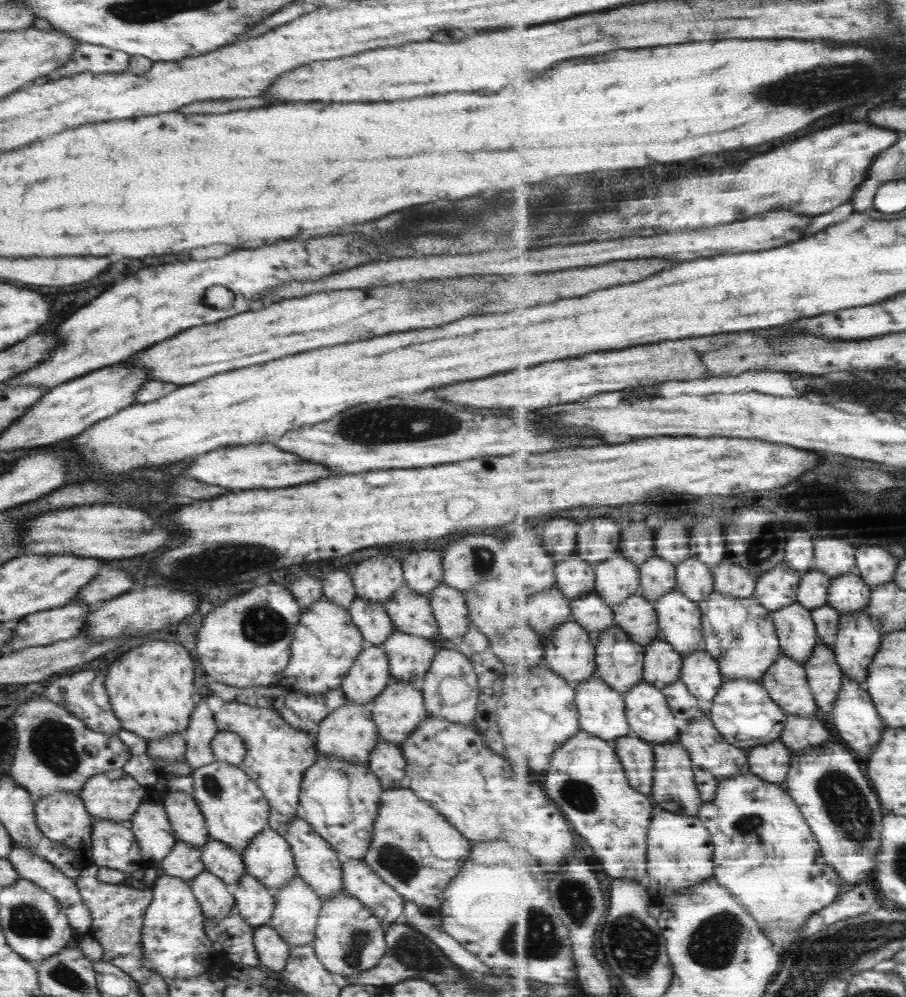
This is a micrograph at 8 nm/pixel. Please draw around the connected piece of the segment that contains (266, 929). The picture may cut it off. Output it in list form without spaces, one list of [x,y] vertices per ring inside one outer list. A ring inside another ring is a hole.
[[[269,923],[254,928],[253,931],[253,944],[259,963],[266,970],[281,974],[290,955],[290,946],[282,939],[279,930],[272,928]]]

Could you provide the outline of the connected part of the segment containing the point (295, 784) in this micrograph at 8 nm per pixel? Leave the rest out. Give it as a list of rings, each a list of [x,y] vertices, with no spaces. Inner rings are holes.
[[[236,701],[226,704],[213,714],[217,727],[242,738],[246,747],[245,759],[240,768],[254,779],[268,802],[269,828],[284,835],[296,814],[300,814],[299,796],[306,770],[317,761],[314,732],[306,732],[290,726],[278,710],[248,706]]]

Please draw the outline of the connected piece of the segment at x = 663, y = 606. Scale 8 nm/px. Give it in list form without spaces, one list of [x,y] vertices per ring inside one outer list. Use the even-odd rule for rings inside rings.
[[[676,588],[656,601],[655,606],[662,635],[678,652],[686,657],[703,646],[704,615],[698,601],[688,598],[683,590]]]

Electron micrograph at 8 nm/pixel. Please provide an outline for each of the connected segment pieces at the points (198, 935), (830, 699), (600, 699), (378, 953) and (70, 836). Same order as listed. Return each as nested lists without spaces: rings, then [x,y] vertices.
[[[162,874],[151,891],[153,899],[144,913],[142,927],[143,965],[165,980],[192,978],[214,970],[218,952],[205,933],[205,916],[192,892],[191,882]]]
[[[819,637],[817,650],[805,665],[819,708],[830,714],[837,708],[839,694],[845,686],[846,674],[838,662],[837,651],[834,647],[823,644],[821,640]]]
[[[598,675],[576,689],[583,730],[613,743],[632,733],[627,714],[627,693],[618,692]]]
[[[343,889],[323,901],[312,946],[324,968],[344,978],[374,968],[386,953],[387,944],[384,928],[375,914]]]
[[[55,792],[50,796],[45,796],[34,804],[34,816],[38,830],[42,832],[44,838],[61,843],[78,853],[84,848],[90,851],[93,819],[92,815],[86,811],[84,802],[79,796],[69,792]]]

